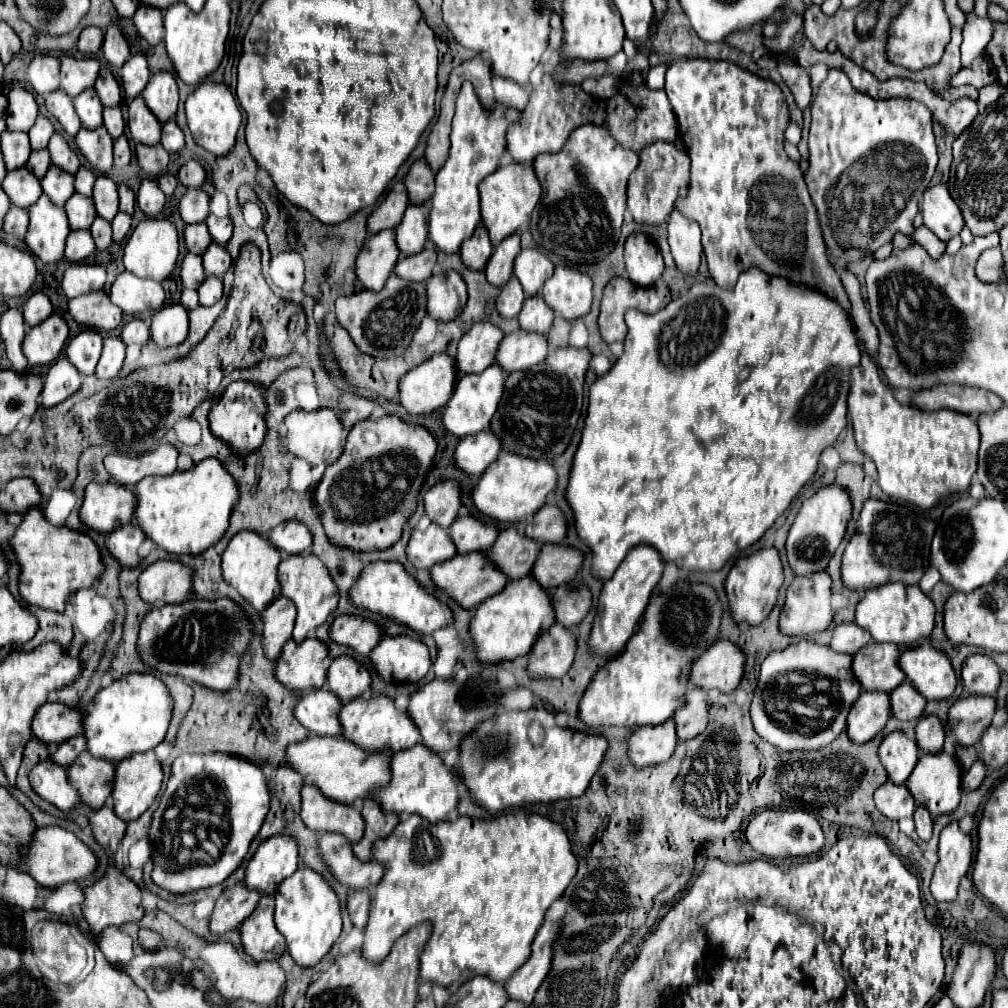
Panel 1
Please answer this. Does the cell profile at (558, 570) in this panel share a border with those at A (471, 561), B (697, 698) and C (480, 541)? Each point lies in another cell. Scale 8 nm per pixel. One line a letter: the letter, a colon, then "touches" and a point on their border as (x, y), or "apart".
A: apart
B: apart
C: apart

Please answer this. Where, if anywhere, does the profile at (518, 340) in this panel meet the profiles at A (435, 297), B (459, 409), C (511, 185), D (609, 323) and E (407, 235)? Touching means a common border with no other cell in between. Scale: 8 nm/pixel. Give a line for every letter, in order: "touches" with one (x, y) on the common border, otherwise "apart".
A: apart
B: touches (501, 367)
C: apart
D: apart
E: apart

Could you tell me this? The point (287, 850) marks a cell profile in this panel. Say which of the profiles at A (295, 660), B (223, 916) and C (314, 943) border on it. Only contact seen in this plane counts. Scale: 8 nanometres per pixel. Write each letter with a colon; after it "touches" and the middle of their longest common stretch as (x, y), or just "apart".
A: apart
B: touches (252, 889)
C: touches (285, 879)

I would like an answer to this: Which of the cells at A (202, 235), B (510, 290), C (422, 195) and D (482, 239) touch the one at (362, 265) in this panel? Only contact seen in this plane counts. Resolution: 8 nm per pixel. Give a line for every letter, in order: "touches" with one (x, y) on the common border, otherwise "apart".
A: apart
B: apart
C: apart
D: apart

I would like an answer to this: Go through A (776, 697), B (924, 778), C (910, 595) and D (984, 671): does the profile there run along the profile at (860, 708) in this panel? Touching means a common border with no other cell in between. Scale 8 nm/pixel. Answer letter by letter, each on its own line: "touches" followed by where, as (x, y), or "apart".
A: touches (849, 710)
B: apart
C: apart
D: apart

